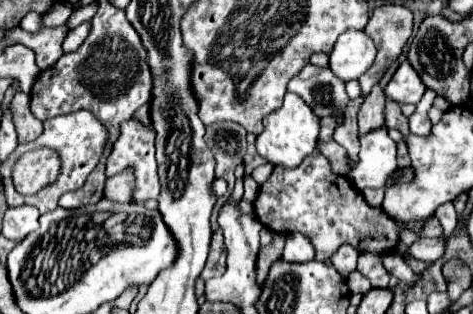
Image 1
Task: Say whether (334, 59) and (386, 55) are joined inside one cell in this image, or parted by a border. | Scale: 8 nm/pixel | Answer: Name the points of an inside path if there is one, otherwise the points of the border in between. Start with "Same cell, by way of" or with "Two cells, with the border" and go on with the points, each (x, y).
Two cells, with the border (358, 80), (371, 67), (377, 54), (373, 40), (364, 30)

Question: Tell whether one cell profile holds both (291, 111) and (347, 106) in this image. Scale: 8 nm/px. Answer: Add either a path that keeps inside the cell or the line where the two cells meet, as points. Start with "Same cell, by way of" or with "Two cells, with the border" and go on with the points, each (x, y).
Two cells, with the border (288, 92), (296, 93), (299, 97), (301, 97), (301, 99), (305, 101), (305, 103), (313, 110), (314, 116), (320, 118)

